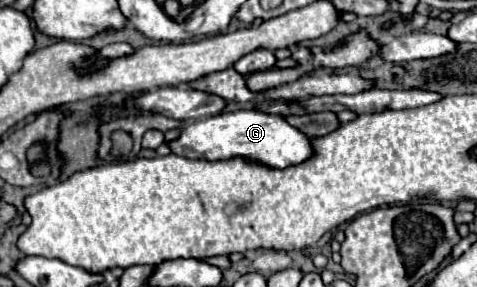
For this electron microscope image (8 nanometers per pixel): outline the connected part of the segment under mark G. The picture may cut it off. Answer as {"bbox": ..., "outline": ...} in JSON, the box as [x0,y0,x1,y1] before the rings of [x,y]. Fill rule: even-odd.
{"bbox":[167,111,313,169],"outline":[[[225,111],[215,117],[207,117],[201,121],[189,121],[181,135],[175,141],[169,141],[167,147],[175,155],[183,155],[187,159],[205,159],[205,161],[223,161],[231,157],[247,157],[251,161],[263,163],[267,167],[285,169],[289,165],[297,165],[311,157],[313,147],[307,135],[299,129],[291,127],[279,115],[267,115],[261,111]]]}

